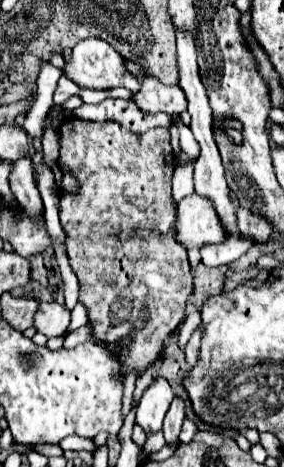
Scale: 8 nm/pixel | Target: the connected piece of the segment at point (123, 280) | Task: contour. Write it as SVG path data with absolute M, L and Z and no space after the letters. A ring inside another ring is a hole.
M65 117L63 121L61 121L61 125L59 125L59 145L61 145L61 161L71 169L71 173L79 179L79 183L81 183L81 189L79 189L79 193L75 193L75 195L61 195L61 207L59 207L59 219L61 219L61 225L63 225L63 229L65 229L65 233L67 233L67 255L69 255L69 261L71 261L71 267L73 267L73 273L77 275L77 279L79 279L79 301L85 305L85 309L87 309L87 315L89 315L89 325L91 325L91 335L93 335L93 339L97 341L97 343L107 343L107 347L111 347L111 351L115 351L115 355L119 355L119 363L123 363L123 375L127 377L129 373L135 373L135 375L141 375L149 365L153 365L155 363L155 359L161 355L161 351L163 351L163 343L165 343L165 339L177 329L177 325L183 321L183 317L185 317L185 307L187 307L187 299L189 299L189 295L191 295L191 291L193 291L193 275L191 275L191 269L189 269L189 261L187 261L187 249L181 245L181 243L177 243L175 241L175 201L171 199L171 177L172 171L174 170L174 156L173 150L170 144L170 132L168 134L165 133L166 130L163 129L163 137L161 137L160 133L157 129L151 129L143 134L137 135L133 134L133 138L131 140L131 135L129 140L125 140L128 142L123 143L123 137L129 137L128 135L124 135L123 127L117 123L117 121L103 121L103 123L97 123L97 121L83 121L83 119L75 119L75 117Z

